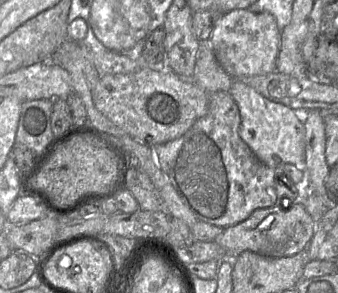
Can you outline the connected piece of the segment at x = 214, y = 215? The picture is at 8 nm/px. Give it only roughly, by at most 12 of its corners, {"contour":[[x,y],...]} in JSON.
{"contour":[[229,92],[154,149],[199,221],[222,228],[277,201],[275,171],[239,135]]}

